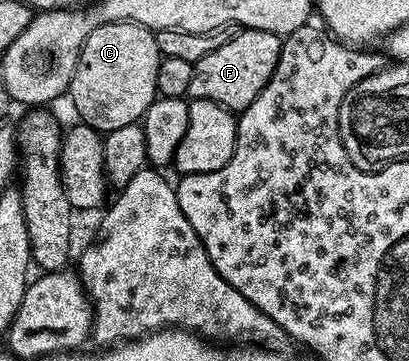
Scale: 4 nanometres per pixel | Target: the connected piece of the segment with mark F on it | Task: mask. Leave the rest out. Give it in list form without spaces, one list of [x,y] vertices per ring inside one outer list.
[[[241,28],[230,33],[227,44],[219,44],[215,52],[207,52],[203,60],[193,63],[188,97],[215,100],[215,104],[225,106],[234,112],[247,109],[255,100],[255,96],[263,92],[267,80],[271,80],[275,64],[279,64],[281,39],[282,35],[272,34],[266,30]]]

